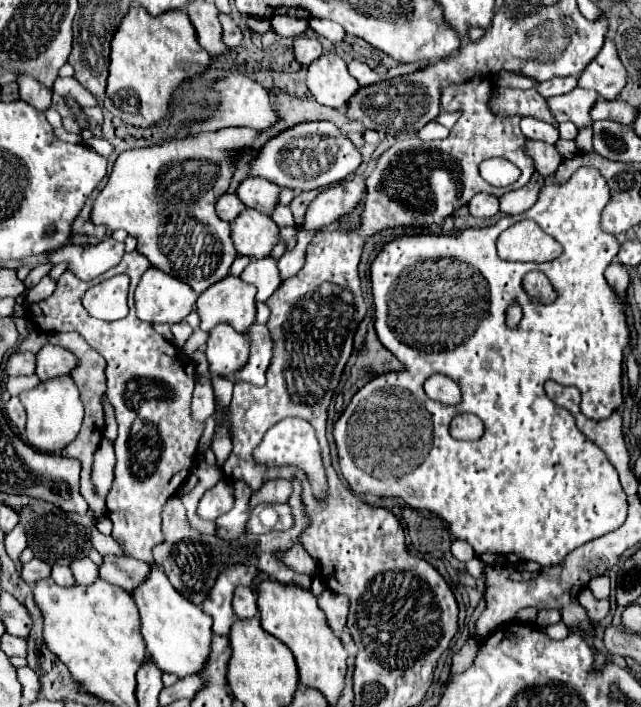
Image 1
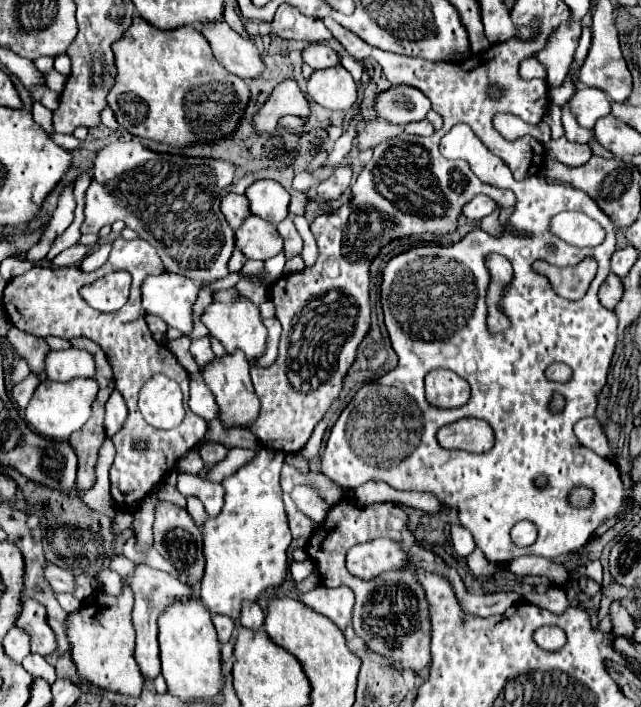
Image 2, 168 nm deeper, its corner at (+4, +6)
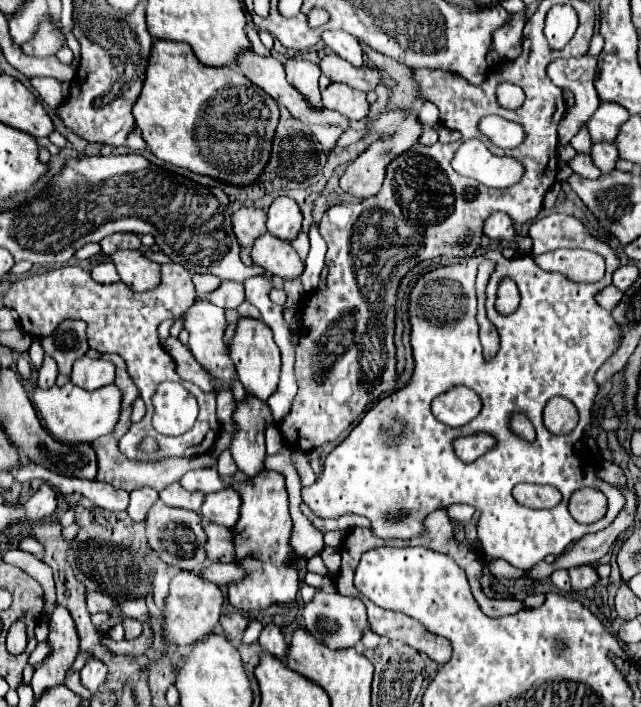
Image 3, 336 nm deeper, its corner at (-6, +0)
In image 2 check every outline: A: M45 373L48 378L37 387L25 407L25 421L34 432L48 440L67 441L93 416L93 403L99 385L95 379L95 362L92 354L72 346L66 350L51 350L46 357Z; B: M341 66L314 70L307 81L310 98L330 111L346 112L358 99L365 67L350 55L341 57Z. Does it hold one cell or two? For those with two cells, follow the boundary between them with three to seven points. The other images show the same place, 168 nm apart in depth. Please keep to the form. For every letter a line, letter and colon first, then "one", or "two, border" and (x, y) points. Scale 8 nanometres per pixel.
A: two, border (48, 378), (60, 381), (69, 381), (77, 377), (94, 378)
B: two, border (341, 66), (349, 72), (357, 88)

